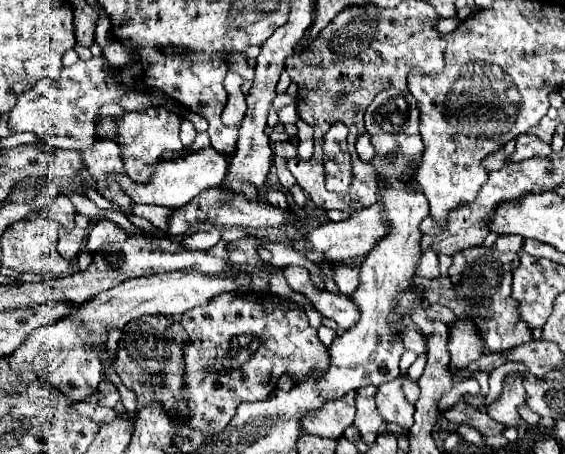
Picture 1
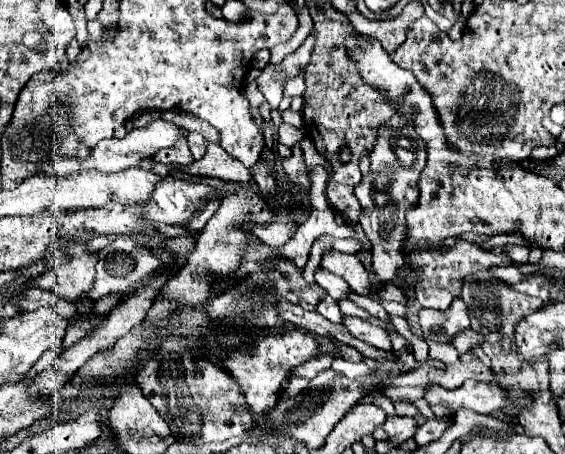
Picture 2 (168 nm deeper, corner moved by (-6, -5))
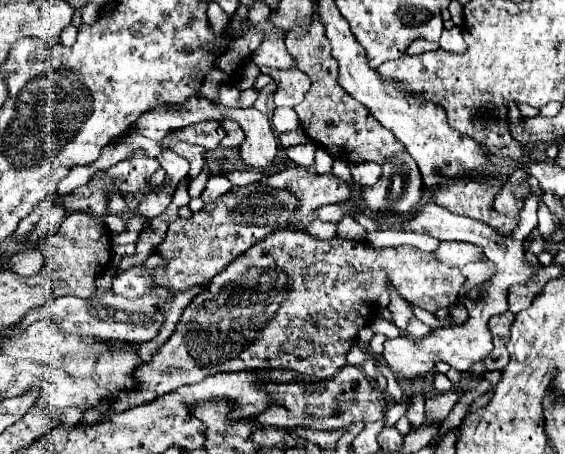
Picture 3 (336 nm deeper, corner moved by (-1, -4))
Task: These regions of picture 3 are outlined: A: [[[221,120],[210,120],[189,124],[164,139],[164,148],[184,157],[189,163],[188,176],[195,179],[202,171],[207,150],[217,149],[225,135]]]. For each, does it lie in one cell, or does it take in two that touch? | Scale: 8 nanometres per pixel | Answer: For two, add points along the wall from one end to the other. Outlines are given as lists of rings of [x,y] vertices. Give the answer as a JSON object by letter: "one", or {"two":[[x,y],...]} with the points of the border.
{"A":{"two":[[167,147],[173,141],[186,141],[202,146],[206,150]]}}

